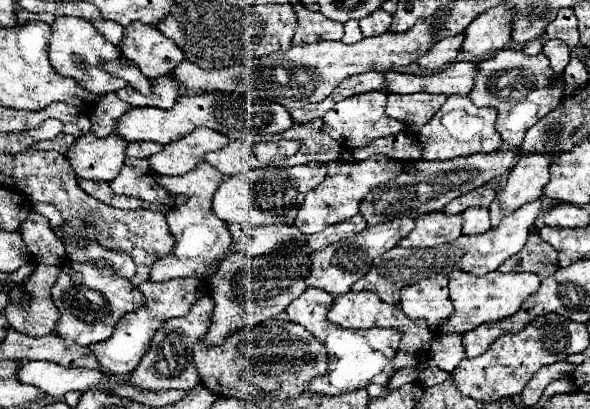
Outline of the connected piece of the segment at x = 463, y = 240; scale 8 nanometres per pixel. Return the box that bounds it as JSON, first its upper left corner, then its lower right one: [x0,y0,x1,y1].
[351,199,543,303]

